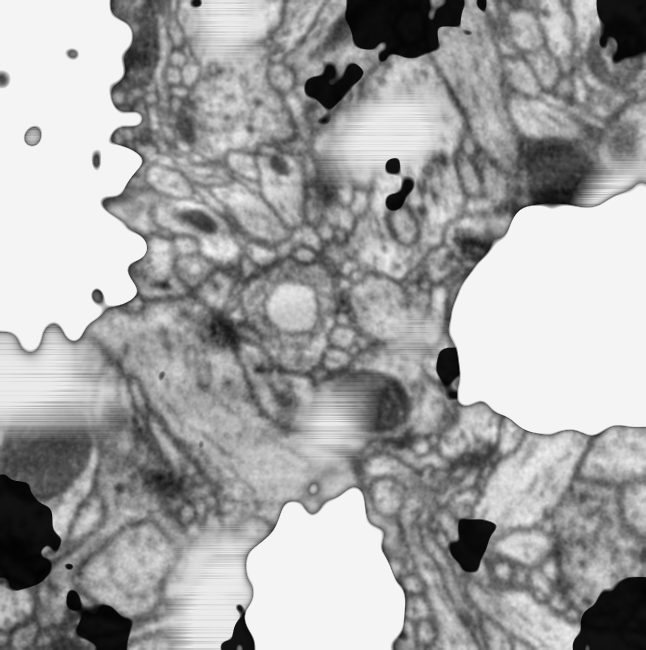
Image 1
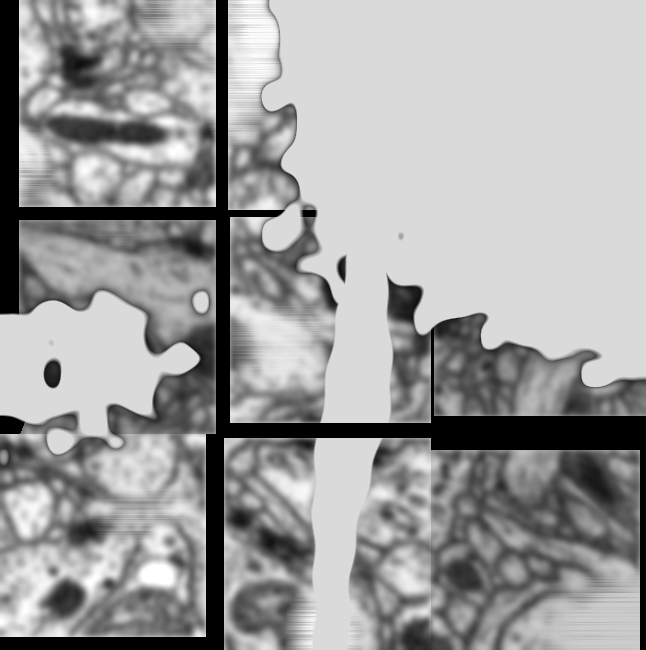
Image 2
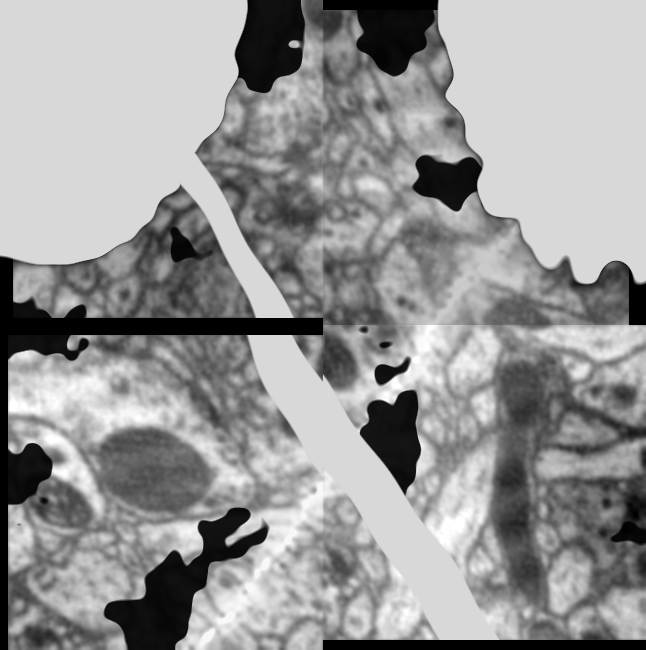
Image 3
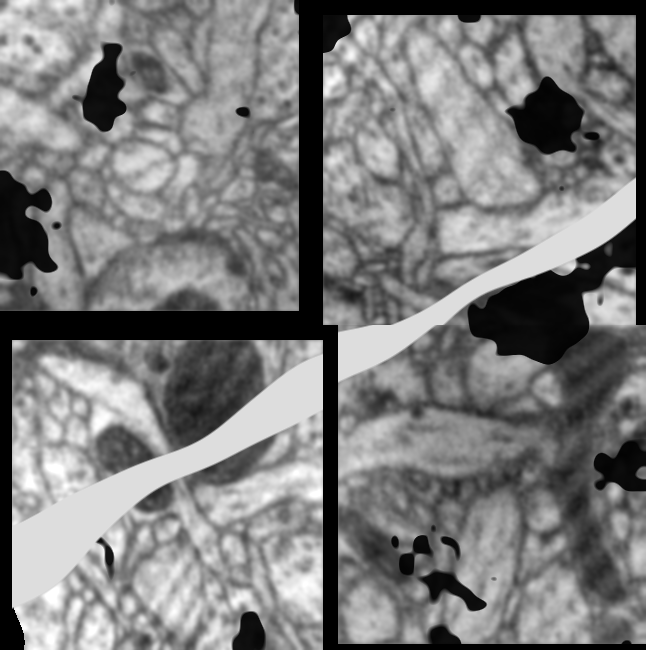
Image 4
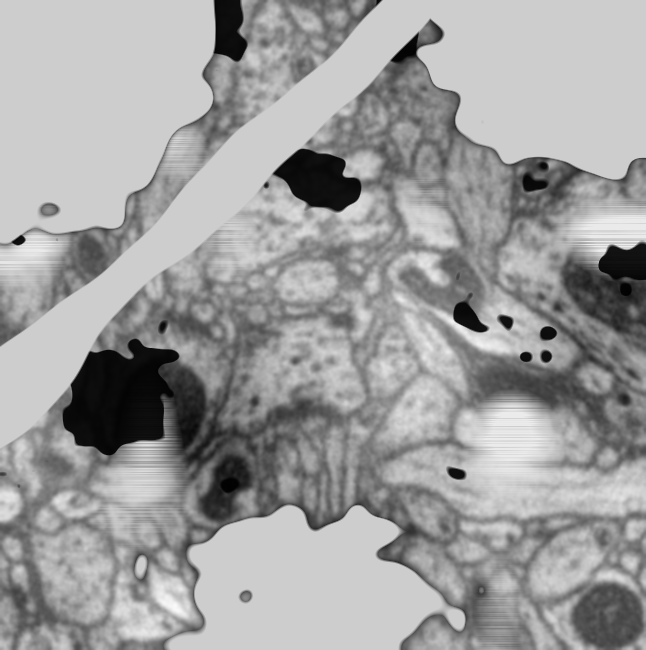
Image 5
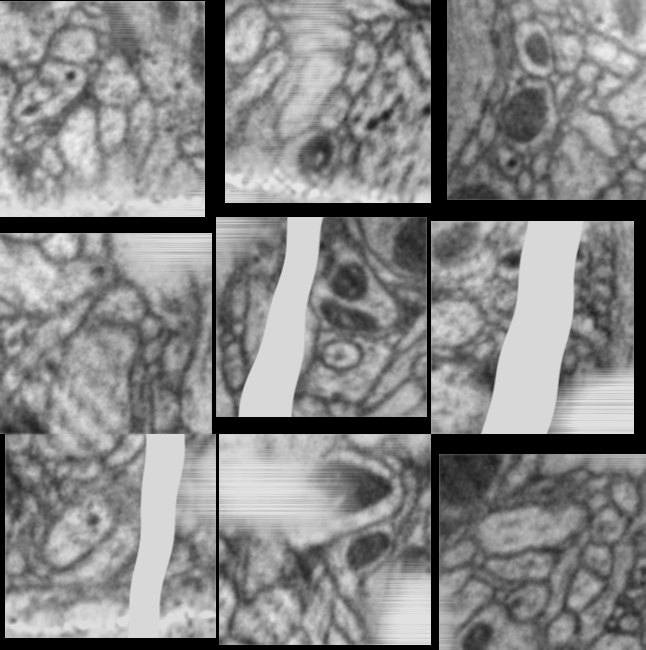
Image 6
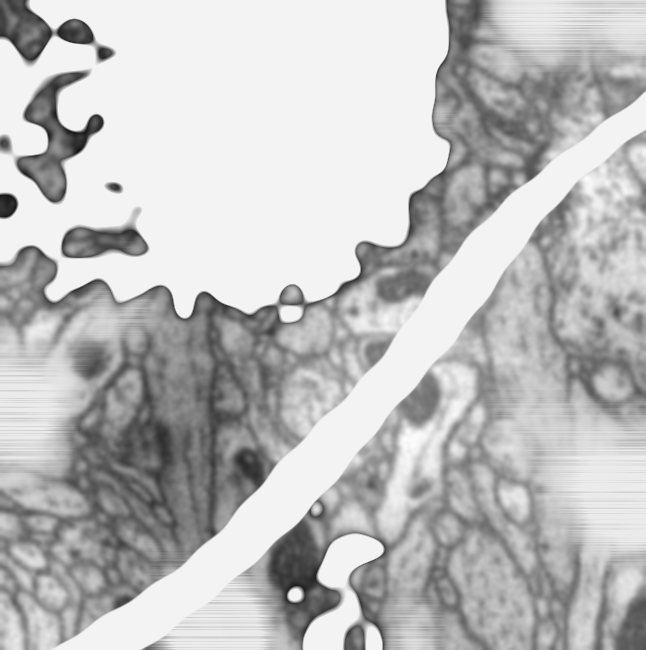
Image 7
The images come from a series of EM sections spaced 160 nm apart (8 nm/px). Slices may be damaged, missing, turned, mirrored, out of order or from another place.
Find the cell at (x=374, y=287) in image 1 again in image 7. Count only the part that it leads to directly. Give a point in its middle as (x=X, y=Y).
(x=305, y=329)

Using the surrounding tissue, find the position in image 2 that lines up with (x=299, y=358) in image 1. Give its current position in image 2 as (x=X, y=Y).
(x=285, y=258)

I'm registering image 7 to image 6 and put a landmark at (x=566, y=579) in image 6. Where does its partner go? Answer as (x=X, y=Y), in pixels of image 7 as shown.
(x=40, y=540)

